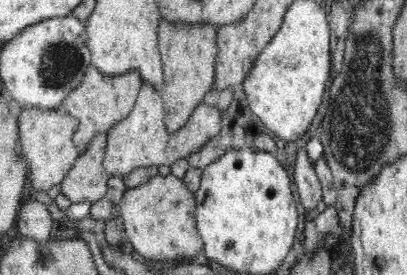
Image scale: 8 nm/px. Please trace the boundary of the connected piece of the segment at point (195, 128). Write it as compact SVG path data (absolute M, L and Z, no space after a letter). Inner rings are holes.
M142 82L139 88L133 111L127 118L115 123L107 135L107 146L103 159L103 167L110 177L127 177L135 169L150 166L168 166L182 157L197 152L207 140L211 140L221 128L221 114L217 106L201 103L189 116L187 122L179 130L168 131L164 124L162 98L150 82Z

